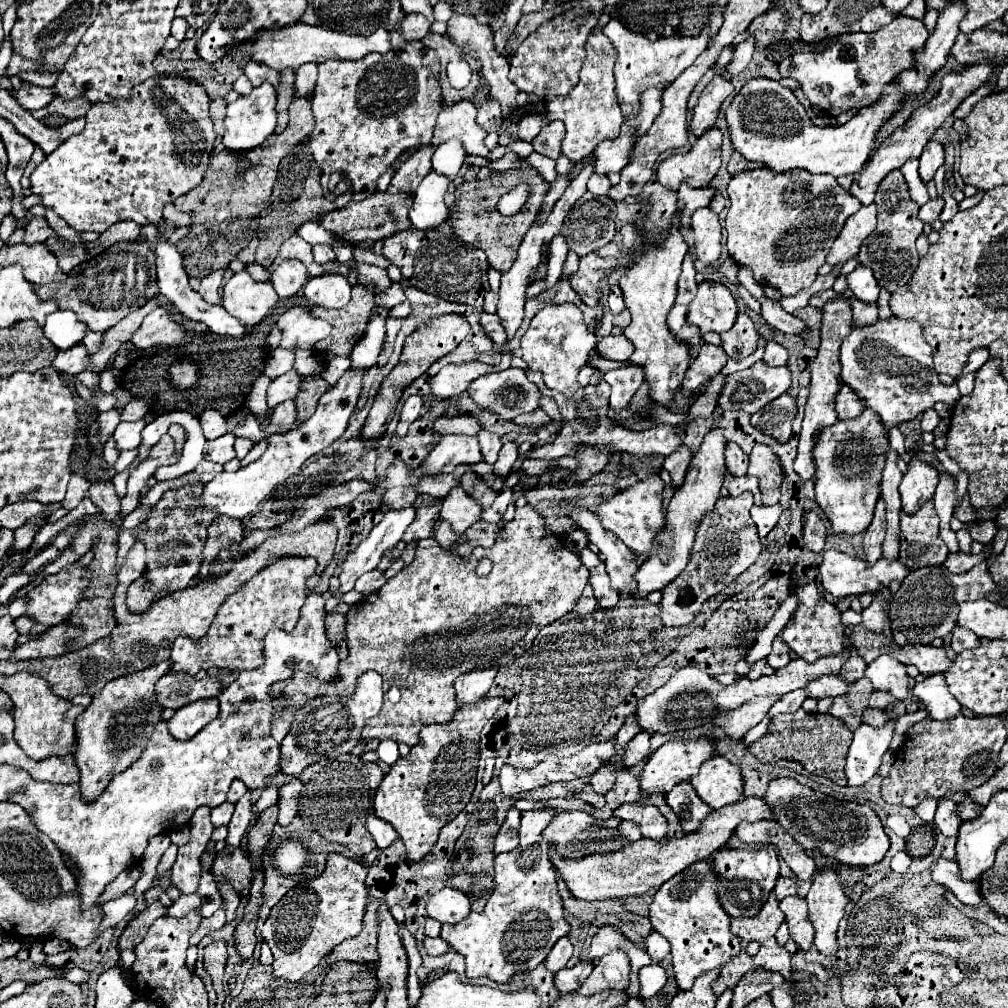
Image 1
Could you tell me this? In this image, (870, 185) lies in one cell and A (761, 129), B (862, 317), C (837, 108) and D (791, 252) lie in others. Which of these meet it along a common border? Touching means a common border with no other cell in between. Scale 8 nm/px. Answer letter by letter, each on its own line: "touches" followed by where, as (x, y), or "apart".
A: touches (866, 160)
B: apart
C: apart
D: touches (856, 198)

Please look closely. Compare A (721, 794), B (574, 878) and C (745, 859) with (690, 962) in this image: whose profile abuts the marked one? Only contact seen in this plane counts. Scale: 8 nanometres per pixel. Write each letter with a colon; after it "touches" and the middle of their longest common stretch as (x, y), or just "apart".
A: apart
B: touches (680, 872)
C: touches (717, 888)

